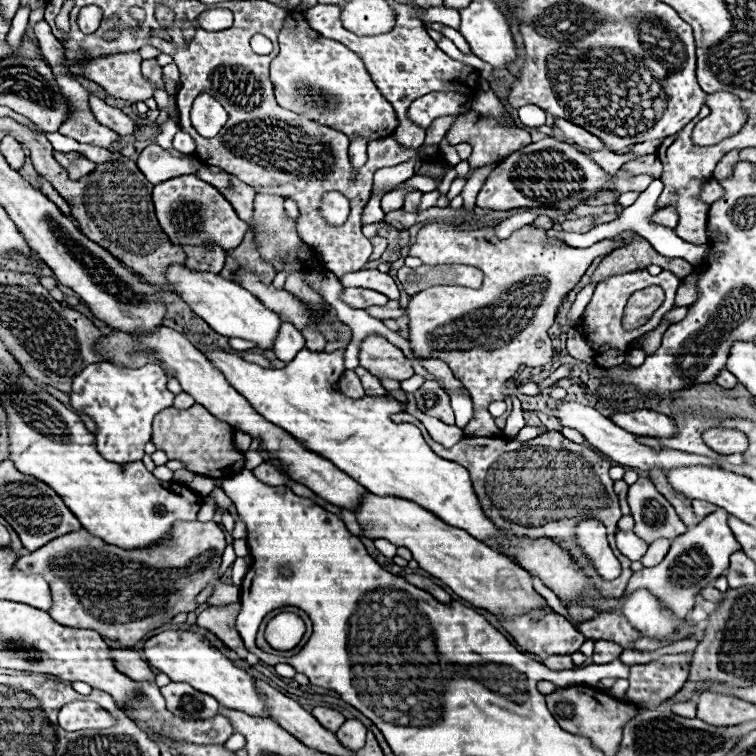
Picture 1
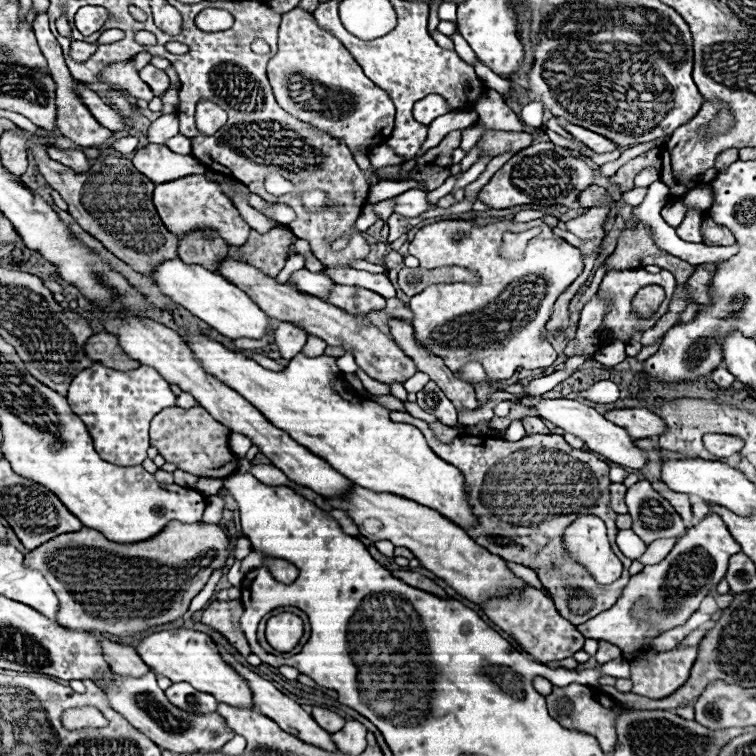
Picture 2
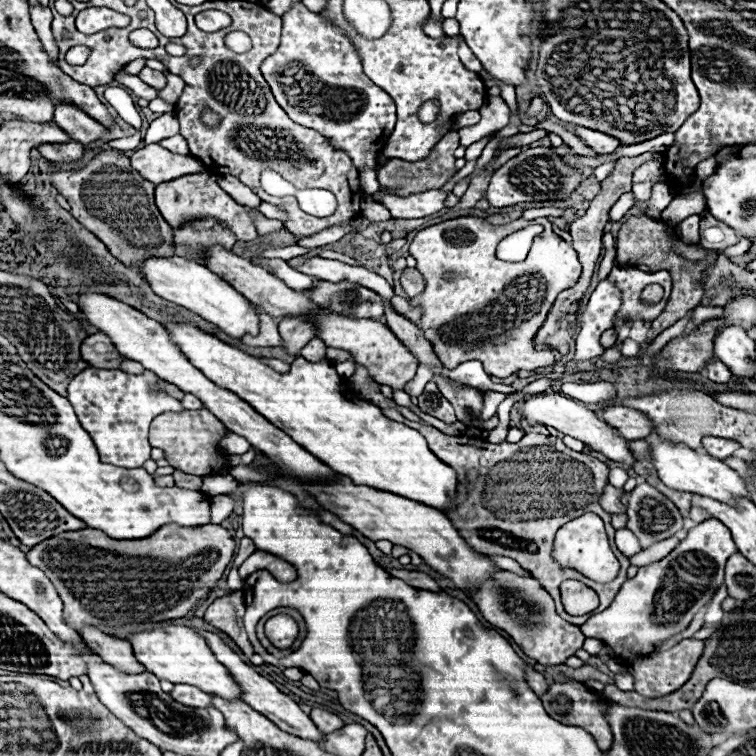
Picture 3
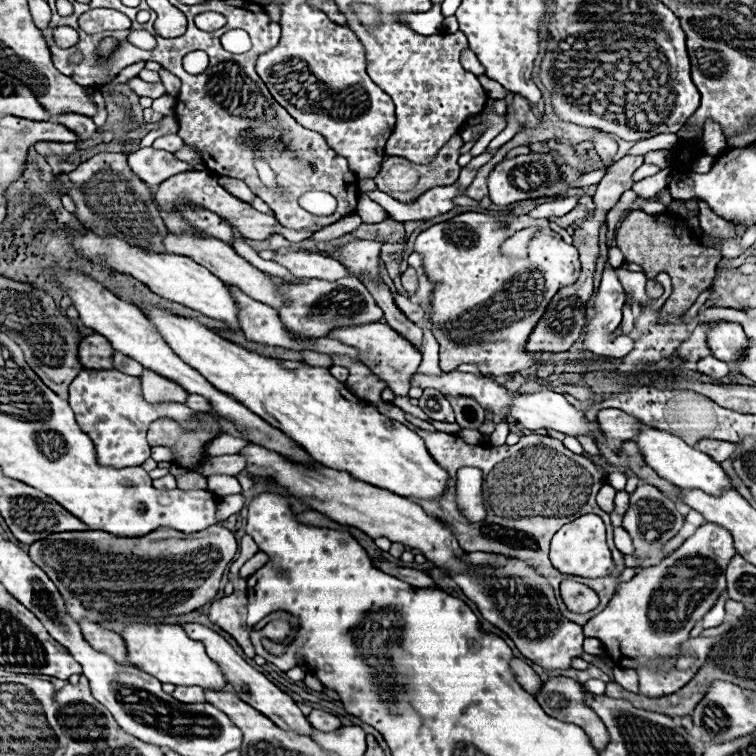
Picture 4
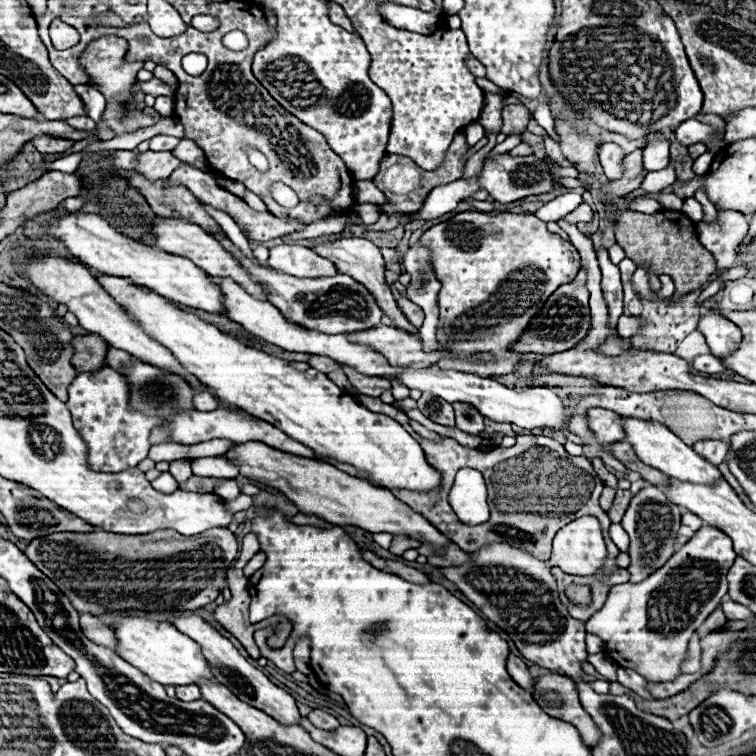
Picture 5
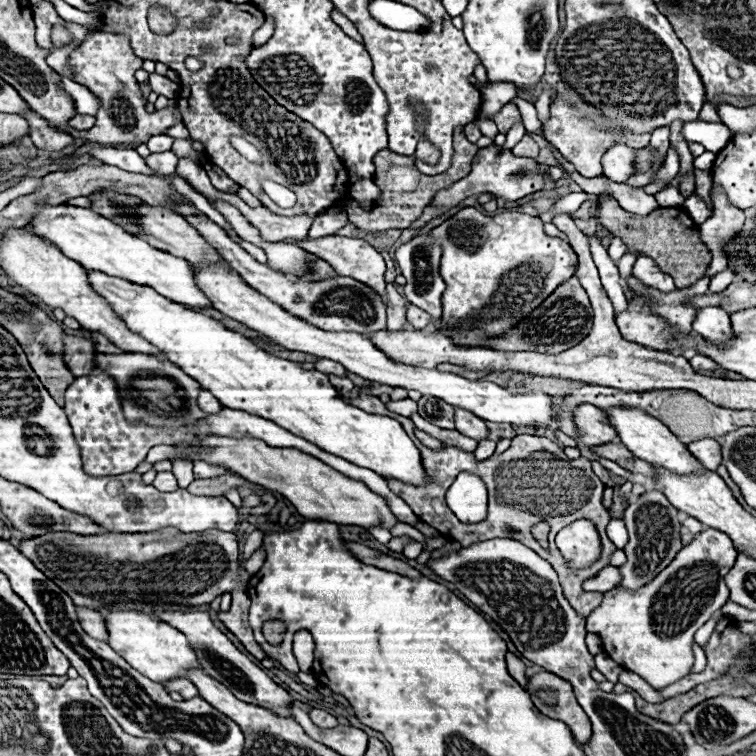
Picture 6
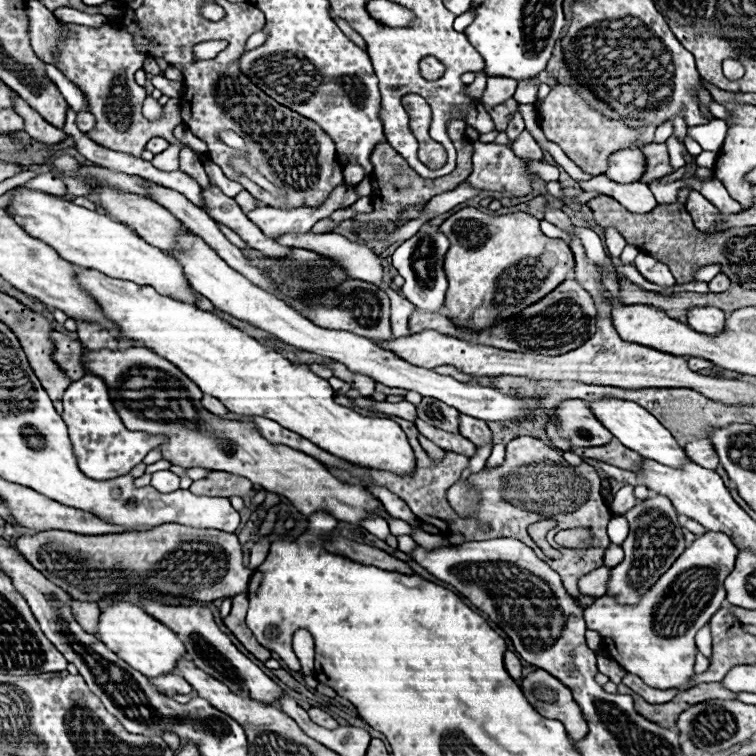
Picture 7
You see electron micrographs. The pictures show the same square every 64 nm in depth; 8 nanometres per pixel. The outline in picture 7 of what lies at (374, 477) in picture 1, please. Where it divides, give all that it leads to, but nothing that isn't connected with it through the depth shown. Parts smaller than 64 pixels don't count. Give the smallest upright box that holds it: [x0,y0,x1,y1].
[76,268,414,474]

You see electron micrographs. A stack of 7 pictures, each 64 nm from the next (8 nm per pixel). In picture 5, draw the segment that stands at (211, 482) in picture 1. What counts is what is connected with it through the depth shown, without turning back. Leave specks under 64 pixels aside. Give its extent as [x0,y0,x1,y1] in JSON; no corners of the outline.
[216,480,240,500]

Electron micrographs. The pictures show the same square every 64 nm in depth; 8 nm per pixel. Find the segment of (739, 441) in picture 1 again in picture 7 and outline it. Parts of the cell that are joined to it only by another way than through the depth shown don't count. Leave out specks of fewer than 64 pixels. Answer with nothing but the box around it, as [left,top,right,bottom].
[684,440,718,470]

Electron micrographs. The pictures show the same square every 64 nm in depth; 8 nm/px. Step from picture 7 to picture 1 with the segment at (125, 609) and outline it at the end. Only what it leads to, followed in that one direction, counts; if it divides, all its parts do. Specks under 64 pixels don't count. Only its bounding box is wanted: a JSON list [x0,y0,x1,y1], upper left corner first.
[144,630,268,716]

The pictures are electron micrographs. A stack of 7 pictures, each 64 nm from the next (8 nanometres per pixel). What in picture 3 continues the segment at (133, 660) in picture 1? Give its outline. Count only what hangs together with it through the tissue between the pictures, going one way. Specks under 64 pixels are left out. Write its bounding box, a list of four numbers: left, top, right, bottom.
[80,626,146,674]

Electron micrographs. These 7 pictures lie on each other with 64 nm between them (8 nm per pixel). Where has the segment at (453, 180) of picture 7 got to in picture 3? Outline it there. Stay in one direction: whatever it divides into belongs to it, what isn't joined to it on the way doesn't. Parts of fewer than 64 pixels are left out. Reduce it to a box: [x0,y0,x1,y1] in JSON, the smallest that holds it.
[378,130,460,196]

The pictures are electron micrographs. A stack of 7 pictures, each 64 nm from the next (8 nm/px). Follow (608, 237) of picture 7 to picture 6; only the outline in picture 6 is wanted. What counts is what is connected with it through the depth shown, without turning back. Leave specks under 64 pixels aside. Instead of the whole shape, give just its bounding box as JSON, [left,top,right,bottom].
[608,236,626,262]

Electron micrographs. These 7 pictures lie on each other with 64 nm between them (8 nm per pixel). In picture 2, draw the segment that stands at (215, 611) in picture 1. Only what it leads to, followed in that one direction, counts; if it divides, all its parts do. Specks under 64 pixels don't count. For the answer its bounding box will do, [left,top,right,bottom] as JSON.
[202,600,250,656]

